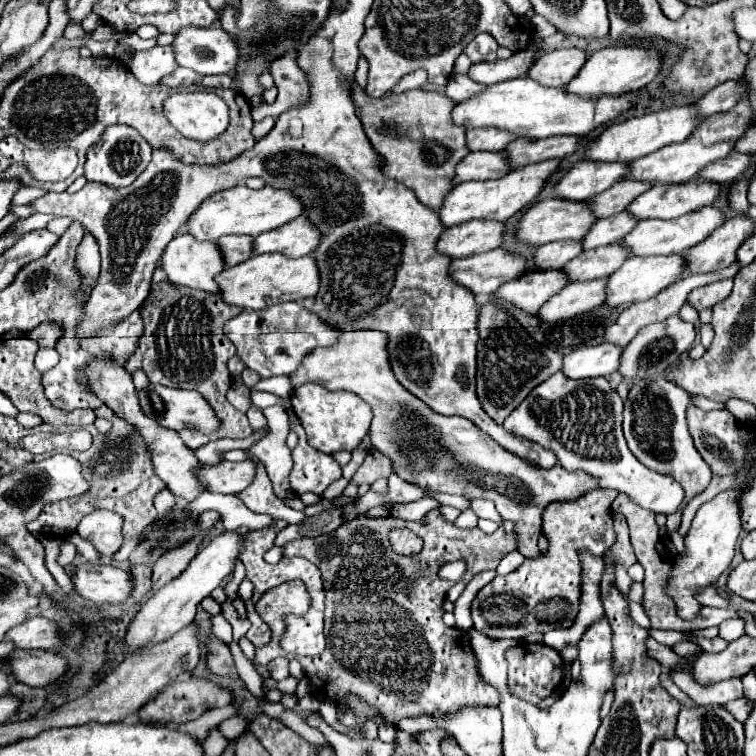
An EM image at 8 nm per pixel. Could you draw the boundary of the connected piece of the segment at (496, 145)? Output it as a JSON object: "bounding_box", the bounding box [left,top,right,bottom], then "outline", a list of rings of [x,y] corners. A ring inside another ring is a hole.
{"bounding_box":[466,129,516,151],"outline":[[[468,129],[466,131],[466,145],[470,151],[500,151],[512,139],[516,139],[508,131],[500,129]]]}

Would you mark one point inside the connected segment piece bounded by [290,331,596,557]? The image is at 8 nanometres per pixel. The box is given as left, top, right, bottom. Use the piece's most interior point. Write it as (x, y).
(469, 463)

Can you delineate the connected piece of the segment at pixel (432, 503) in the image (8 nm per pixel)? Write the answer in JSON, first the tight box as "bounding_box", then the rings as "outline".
{"bounding_box":[392,497,440,521],"outline":[[[422,497],[418,501],[412,503],[398,503],[392,505],[392,517],[400,517],[400,519],[408,519],[408,521],[420,521],[428,511],[438,509],[440,503],[432,497]]]}

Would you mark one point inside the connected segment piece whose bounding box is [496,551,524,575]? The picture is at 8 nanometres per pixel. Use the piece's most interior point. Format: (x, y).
(512, 560)

